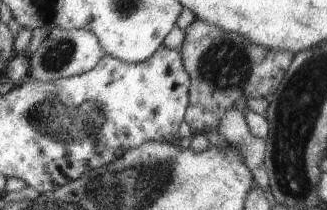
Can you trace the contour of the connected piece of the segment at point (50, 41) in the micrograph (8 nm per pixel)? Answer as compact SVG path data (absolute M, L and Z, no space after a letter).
M52 28L34 53L29 54L29 76L39 81L55 81L85 73L104 56L103 47L95 33L83 29Z

